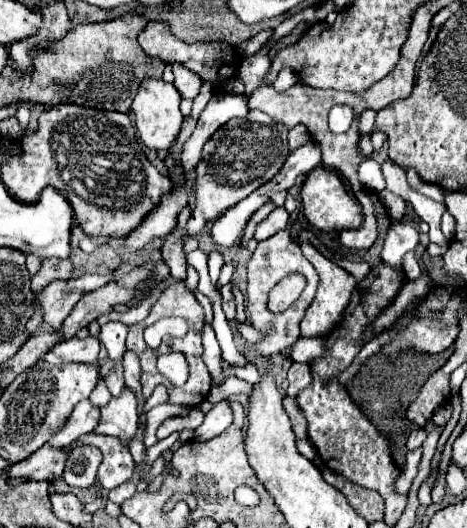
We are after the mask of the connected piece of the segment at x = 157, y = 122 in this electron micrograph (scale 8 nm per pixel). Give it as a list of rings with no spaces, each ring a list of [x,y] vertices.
[[[147,80],[139,86],[139,92],[133,100],[131,110],[135,112],[137,130],[145,146],[149,146],[151,150],[169,150],[175,144],[181,124],[185,120],[179,110],[179,104],[181,104],[181,94],[173,84],[167,84],[163,80]]]

